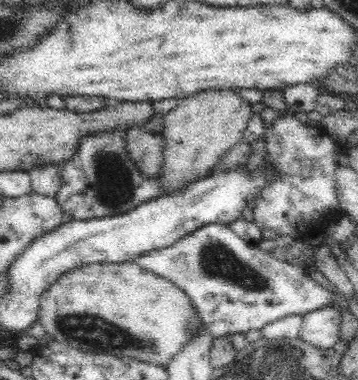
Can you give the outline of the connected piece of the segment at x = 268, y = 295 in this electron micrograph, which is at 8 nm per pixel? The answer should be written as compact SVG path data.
M207 223L185 234L182 239L156 251L150 251L136 259L136 264L171 281L191 299L196 311L202 317L209 333L216 339L230 333L248 333L262 330L266 325L282 319L292 313L303 315L318 308L338 306L338 292L332 292L310 277L306 266L281 261L272 252L260 249L256 243L250 243L238 237L229 224Z

